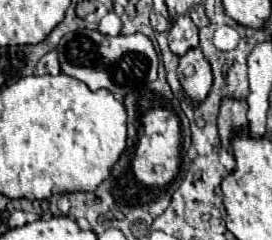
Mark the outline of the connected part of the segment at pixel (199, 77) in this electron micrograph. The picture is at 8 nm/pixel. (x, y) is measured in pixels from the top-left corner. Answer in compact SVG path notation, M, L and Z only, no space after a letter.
M193 48L185 56L181 56L177 72L179 72L179 82L183 90L187 92L191 102L199 106L207 98L213 84L211 64L201 54L201 48Z

